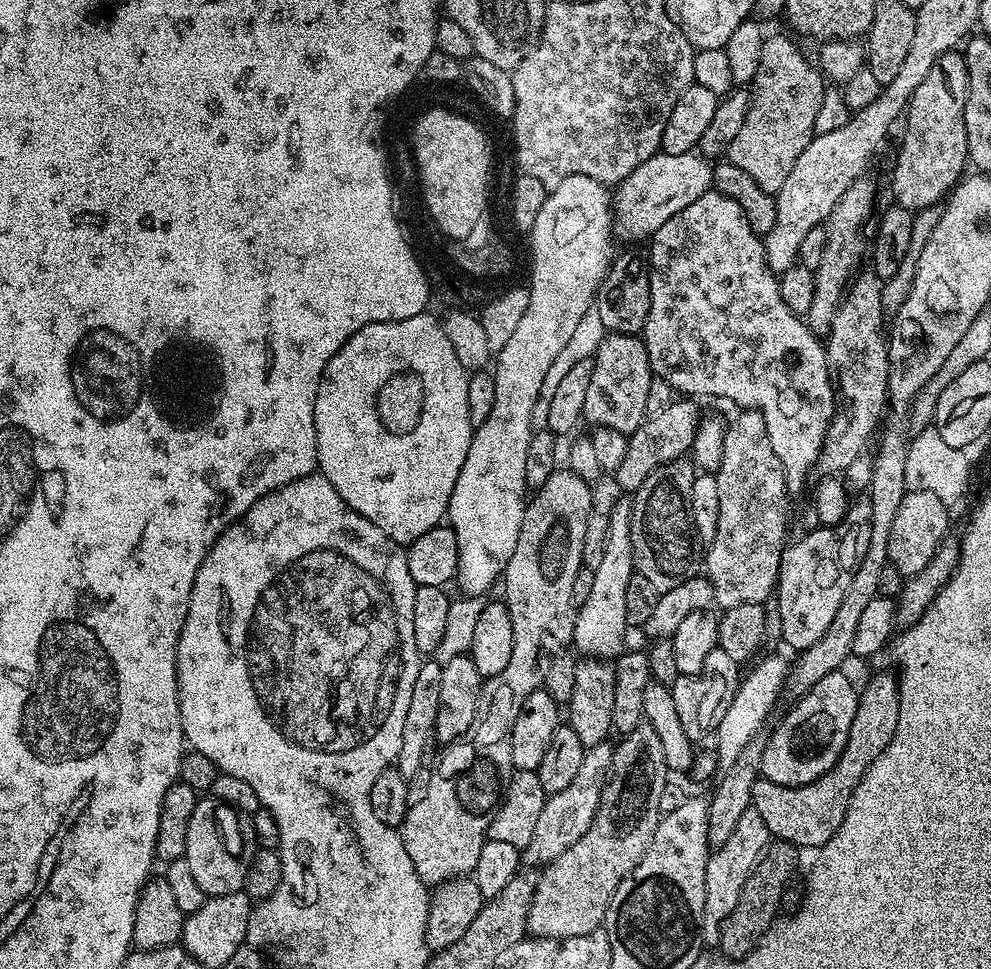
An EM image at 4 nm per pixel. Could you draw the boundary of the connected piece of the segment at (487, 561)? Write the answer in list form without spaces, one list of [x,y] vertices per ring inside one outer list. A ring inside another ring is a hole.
[[[571,176],[558,182],[558,186],[549,191],[538,214],[538,222],[534,222],[530,230],[532,284],[528,288],[526,314],[522,314],[514,334],[510,334],[506,346],[502,346],[495,357],[494,406],[490,409],[490,418],[475,425],[470,450],[466,450],[466,462],[462,462],[458,482],[454,482],[454,494],[450,494],[448,503],[446,520],[458,538],[455,583],[460,584],[461,593],[480,596],[495,580],[497,583],[514,554],[514,546],[518,546],[518,534],[522,530],[526,507],[526,446],[530,446],[534,431],[534,402],[538,394],[542,394],[546,370],[550,370],[554,358],[562,354],[563,340],[568,340],[568,332],[577,326],[576,321],[580,319],[581,313],[590,307],[590,302],[595,301],[597,289],[614,263],[612,228],[614,232],[614,208],[610,203],[609,189],[589,176]]]

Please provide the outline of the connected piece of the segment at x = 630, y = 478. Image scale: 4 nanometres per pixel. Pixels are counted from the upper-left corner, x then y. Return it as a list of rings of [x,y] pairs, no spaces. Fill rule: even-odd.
[[[676,398],[664,410],[651,413],[644,423],[637,426],[635,432],[628,436],[626,458],[622,458],[622,466],[614,474],[614,480],[624,494],[635,493],[642,486],[646,474],[653,472],[658,466],[679,460],[691,449],[696,433],[698,415],[696,416],[697,401],[692,398]]]

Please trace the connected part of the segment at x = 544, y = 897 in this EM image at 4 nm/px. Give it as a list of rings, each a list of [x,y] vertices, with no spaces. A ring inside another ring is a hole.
[[[641,722],[634,730],[625,733],[624,740],[612,750],[612,766],[608,780],[604,784],[604,793],[596,811],[590,830],[574,842],[558,858],[554,858],[539,873],[540,881],[534,890],[534,902],[528,915],[528,932],[534,936],[545,936],[557,942],[563,942],[578,934],[590,934],[605,923],[608,907],[618,890],[618,886],[627,876],[632,875],[638,862],[646,854],[654,838],[654,830],[660,825],[660,803],[662,790],[670,783],[670,773],[666,766],[666,754],[662,754],[662,741],[658,738],[654,726]]]

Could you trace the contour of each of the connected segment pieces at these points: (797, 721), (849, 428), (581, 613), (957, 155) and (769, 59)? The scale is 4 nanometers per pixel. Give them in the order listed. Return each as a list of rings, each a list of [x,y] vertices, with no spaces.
[[[840,670],[828,674],[799,697],[785,714],[784,721],[773,730],[772,737],[767,737],[761,764],[763,779],[797,788],[814,782],[838,762],[846,738],[850,738],[850,726],[860,701],[857,685],[852,685],[843,674]]]
[[[857,271],[851,277],[844,299],[836,306],[832,326],[826,333],[828,367],[842,403],[832,417],[824,445],[814,468],[824,476],[842,474],[850,462],[866,452],[868,438],[875,432],[876,423],[883,421],[888,399],[888,342],[886,313],[882,306],[882,281],[875,271]]]
[[[627,499],[620,500],[607,513],[608,541],[606,554],[602,554],[602,563],[596,567],[594,587],[590,589],[590,598],[579,605],[574,626],[574,648],[584,652],[588,658],[615,658],[620,655],[624,644],[624,631],[630,628],[626,618],[626,586],[630,586],[630,578],[634,571],[632,558],[632,506]]]
[[[953,50],[942,54],[938,66],[922,78],[922,84],[914,90],[908,100],[906,115],[903,117],[904,137],[900,140],[900,149],[896,152],[896,165],[892,168],[892,196],[897,205],[907,208],[915,214],[924,208],[933,207],[940,195],[947,193],[965,175],[966,165],[969,163],[968,143],[966,142],[966,122],[964,121],[964,107],[968,93],[968,71],[963,55]]]
[[[765,35],[758,70],[750,85],[749,108],[738,134],[727,147],[727,163],[746,170],[762,190],[776,193],[794,170],[798,154],[812,140],[814,118],[818,118],[825,91],[826,80],[819,67],[804,57],[803,50],[790,37]]]

